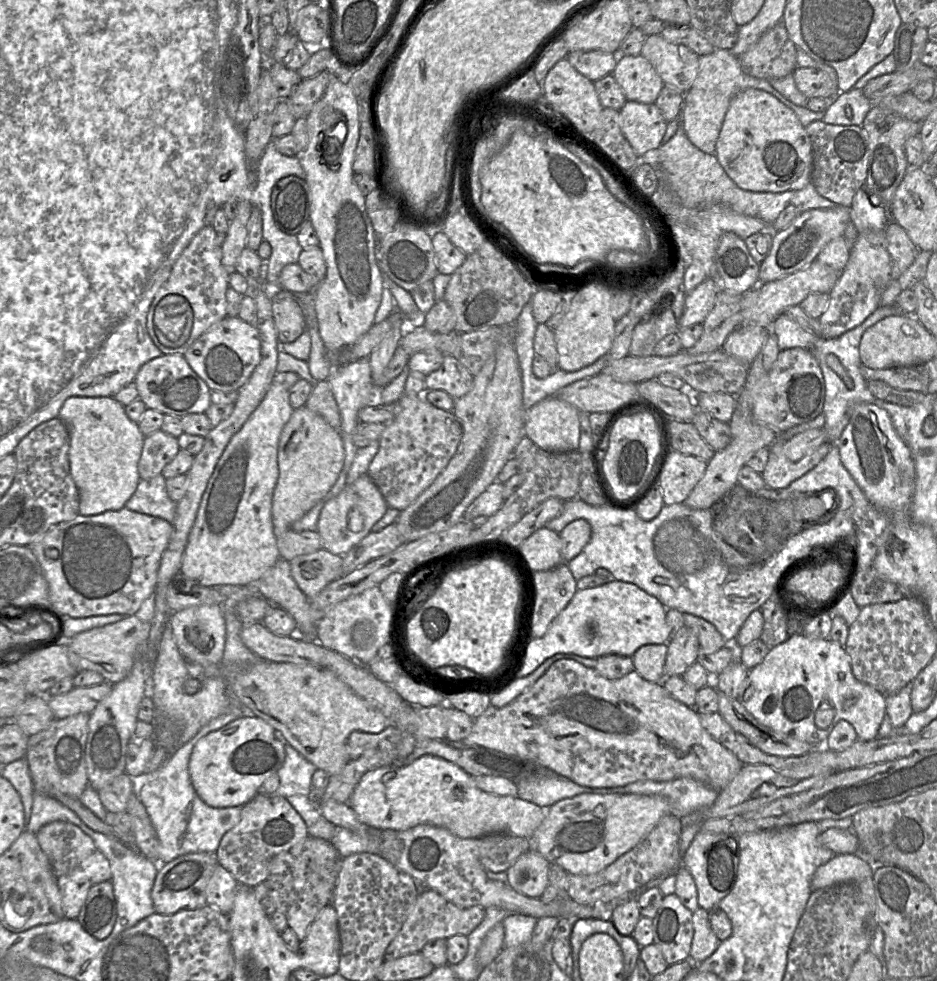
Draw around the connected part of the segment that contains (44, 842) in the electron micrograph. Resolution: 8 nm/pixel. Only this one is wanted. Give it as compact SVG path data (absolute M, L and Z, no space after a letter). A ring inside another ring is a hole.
M54 821L42 827L36 834L42 851L53 870L64 912L63 919L76 919L89 888L110 881L110 865L106 857L94 845L93 840L78 826L64 821Z

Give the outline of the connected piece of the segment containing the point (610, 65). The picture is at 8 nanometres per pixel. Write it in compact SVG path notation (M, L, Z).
M571 51L566 58L579 73L593 82L612 74L618 61L617 54L601 51Z

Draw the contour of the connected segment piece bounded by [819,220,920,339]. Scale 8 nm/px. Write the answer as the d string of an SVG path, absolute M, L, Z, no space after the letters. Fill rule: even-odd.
M894 220L883 232L859 233L851 244L848 263L829 293L828 308L819 317L820 335L825 339L833 339L861 325L881 306L884 288L912 265L919 251L907 232Z

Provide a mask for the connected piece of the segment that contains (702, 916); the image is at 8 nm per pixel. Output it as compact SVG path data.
M699 907L692 915L694 936L690 959L697 965L707 959L718 947L720 940L711 929L709 911Z

